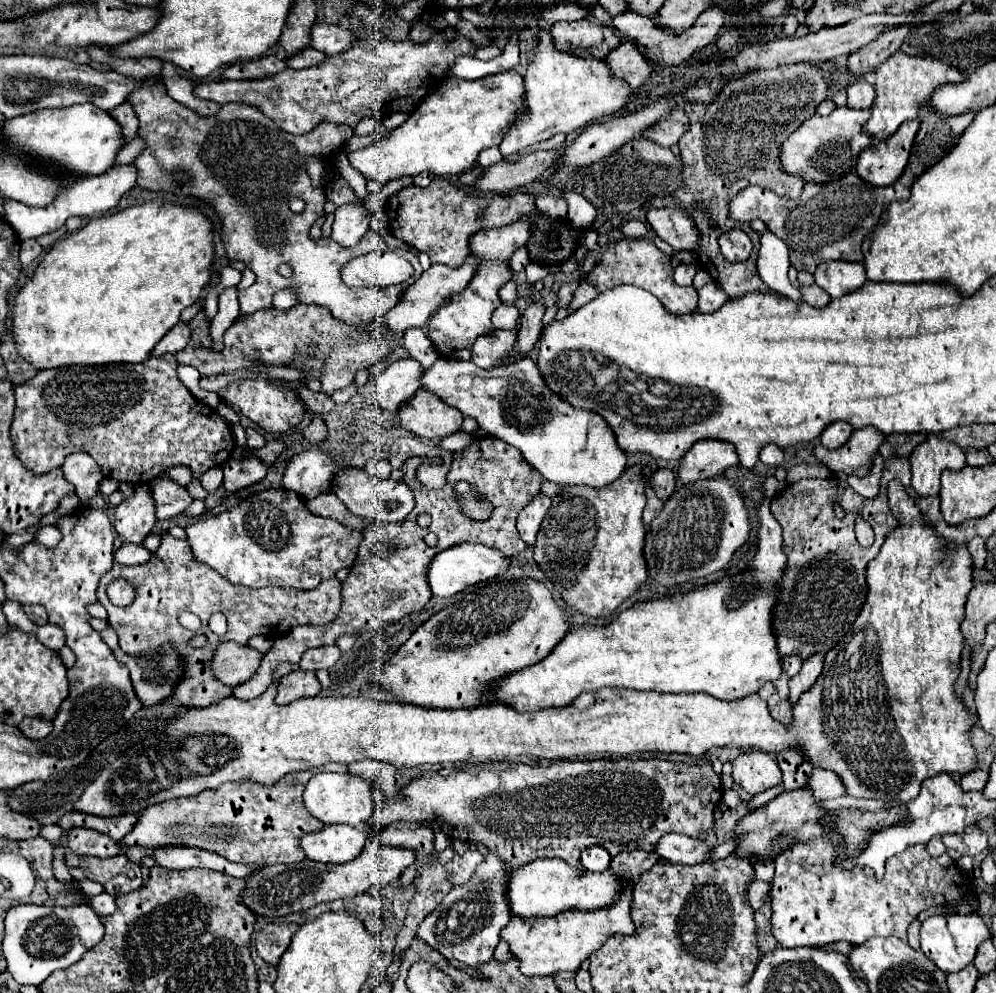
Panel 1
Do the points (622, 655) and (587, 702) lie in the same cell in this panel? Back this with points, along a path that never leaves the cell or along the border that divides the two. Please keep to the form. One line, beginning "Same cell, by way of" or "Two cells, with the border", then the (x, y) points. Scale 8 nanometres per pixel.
Two cells, with the border (534, 711), (567, 707), (572, 701), (577, 699), (579, 694), (600, 690), (604, 687), (621, 687), (663, 693)

